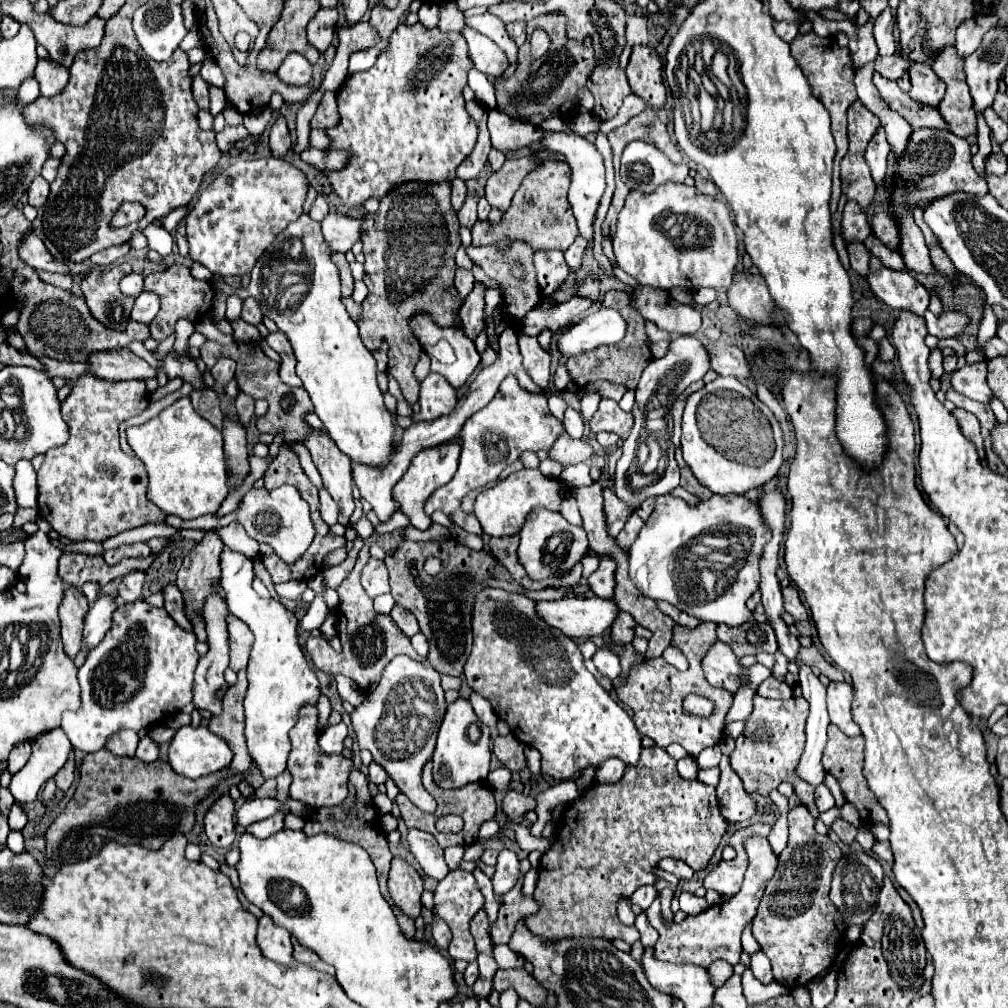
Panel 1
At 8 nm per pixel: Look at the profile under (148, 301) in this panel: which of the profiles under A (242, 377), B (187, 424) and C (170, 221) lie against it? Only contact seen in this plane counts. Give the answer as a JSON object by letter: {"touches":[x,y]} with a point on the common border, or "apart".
{"A":"apart","B":"apart","C":"apart"}

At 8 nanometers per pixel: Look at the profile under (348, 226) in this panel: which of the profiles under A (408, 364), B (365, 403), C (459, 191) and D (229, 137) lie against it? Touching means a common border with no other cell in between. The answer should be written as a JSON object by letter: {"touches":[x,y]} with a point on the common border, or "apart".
{"A":{"touches":[360,229]},"B":{"touches":[324,239]},"C":"apart","D":"apart"}

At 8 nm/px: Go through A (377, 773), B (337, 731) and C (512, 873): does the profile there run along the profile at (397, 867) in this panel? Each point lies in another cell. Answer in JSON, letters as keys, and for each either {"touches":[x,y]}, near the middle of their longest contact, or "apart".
{"A":"apart","B":"apart","C":"apart"}

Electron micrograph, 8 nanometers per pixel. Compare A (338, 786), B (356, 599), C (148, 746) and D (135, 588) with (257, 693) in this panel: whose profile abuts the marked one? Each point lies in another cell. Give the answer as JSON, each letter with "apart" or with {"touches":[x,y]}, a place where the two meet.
{"A":{"touches":[290,731]},"B":{"touches":[310,661]},"C":"apart","D":"apart"}

